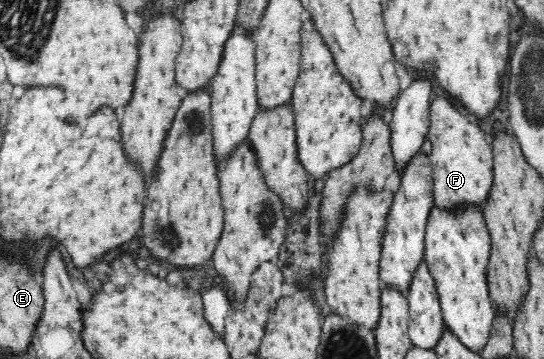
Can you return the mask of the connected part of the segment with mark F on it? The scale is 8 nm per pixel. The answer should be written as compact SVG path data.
M436 96L430 106L430 128L427 134L432 146L430 166L433 178L433 203L438 207L460 206L472 202L483 206L493 181L493 150L484 128L462 116L456 100Z

